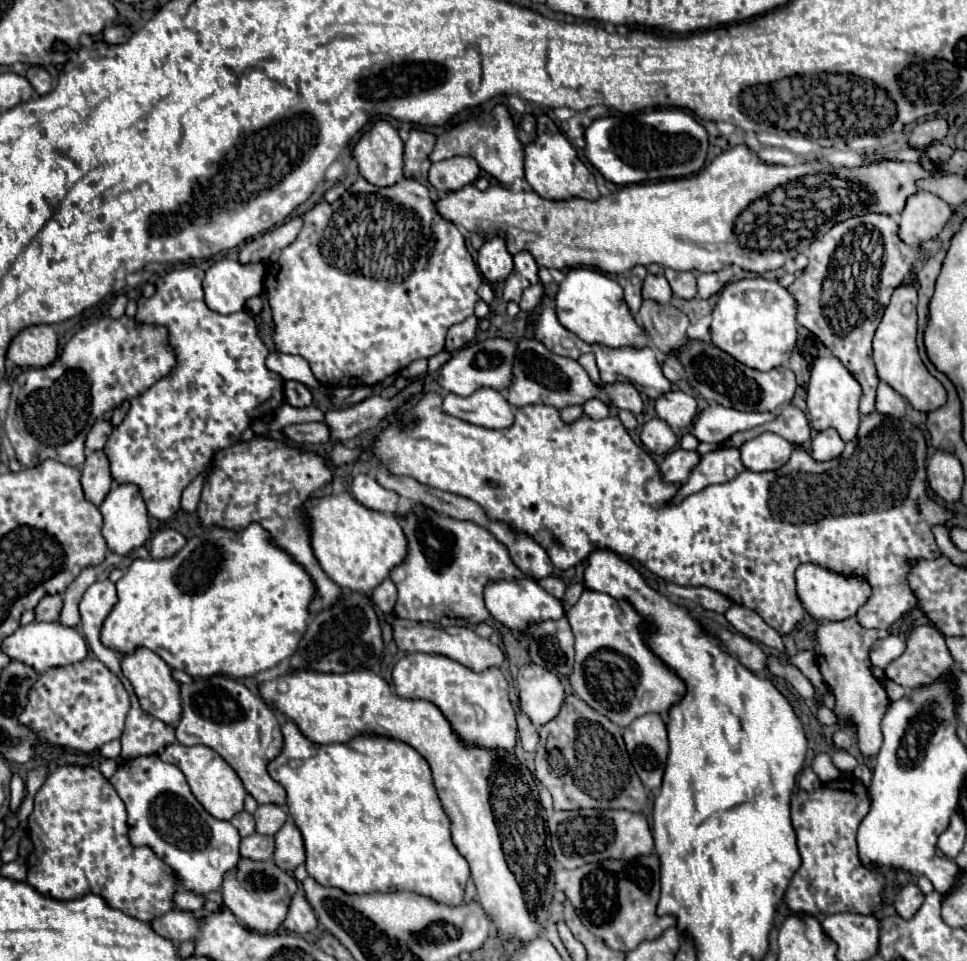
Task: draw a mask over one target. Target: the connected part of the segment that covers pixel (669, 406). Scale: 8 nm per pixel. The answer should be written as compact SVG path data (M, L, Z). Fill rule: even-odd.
M670 391L656 401L656 413L674 429L688 429L696 417L696 399L684 391Z

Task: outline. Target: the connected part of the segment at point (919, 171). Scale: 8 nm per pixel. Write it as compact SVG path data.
M894 161L862 167L862 181L870 181L870 189L874 189L874 211L888 215L900 213L904 209L906 199L918 191L918 187L914 185L916 179L928 175L940 177L942 173L928 173L920 167L920 163Z

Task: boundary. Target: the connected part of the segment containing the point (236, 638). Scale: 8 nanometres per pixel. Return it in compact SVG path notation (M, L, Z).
M250 523L242 531L214 525L188 539L174 557L136 559L116 581L116 591L118 603L102 625L102 643L106 647L120 655L132 653L136 647L148 647L162 655L172 669L188 671L190 677L228 675L232 679L252 677L290 659L306 633L308 605L316 597L316 585L306 569L276 547L270 533L258 523Z

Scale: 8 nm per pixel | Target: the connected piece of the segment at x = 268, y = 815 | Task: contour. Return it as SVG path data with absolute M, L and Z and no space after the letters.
M258 805L254 811L256 831L262 835L274 835L286 821L286 809L280 805Z

